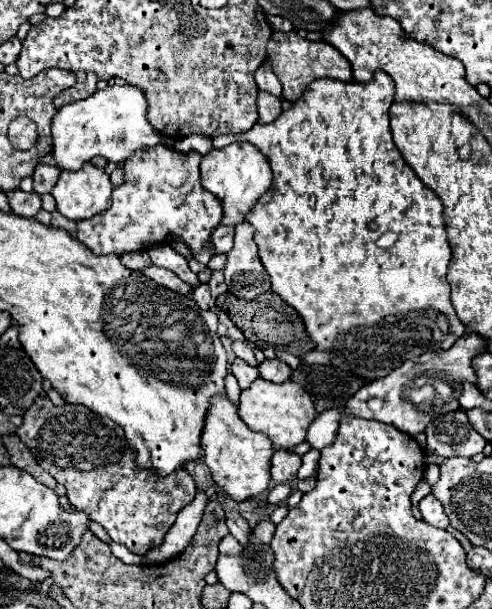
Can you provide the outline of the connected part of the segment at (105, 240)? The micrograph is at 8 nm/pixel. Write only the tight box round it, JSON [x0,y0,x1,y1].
[76,143,224,265]

